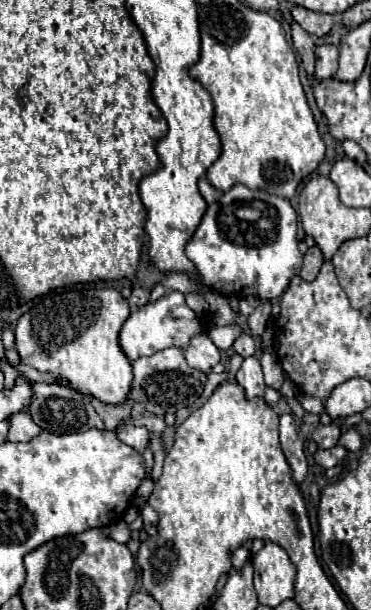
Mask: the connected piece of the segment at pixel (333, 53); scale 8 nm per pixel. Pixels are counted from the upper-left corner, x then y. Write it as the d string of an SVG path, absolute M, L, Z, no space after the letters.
M319 45L315 49L315 79L323 81L337 73L337 57L339 51L335 45Z

